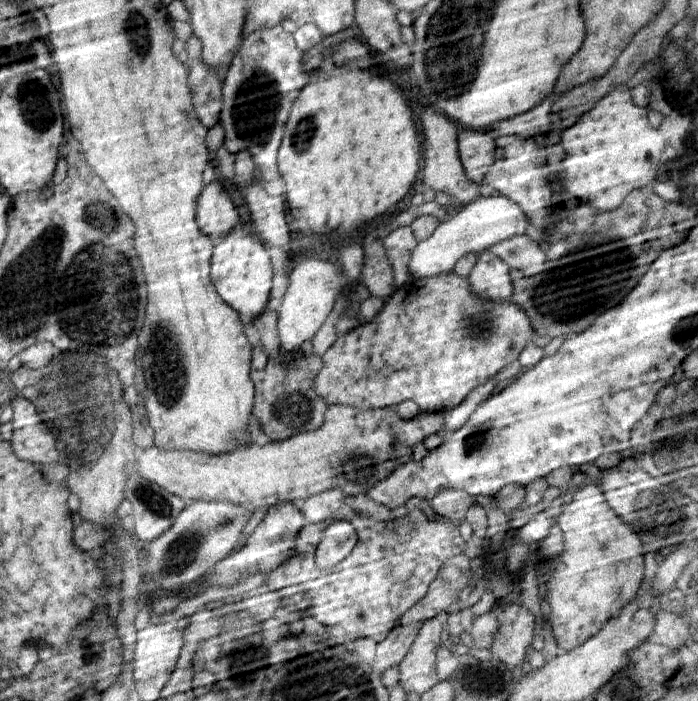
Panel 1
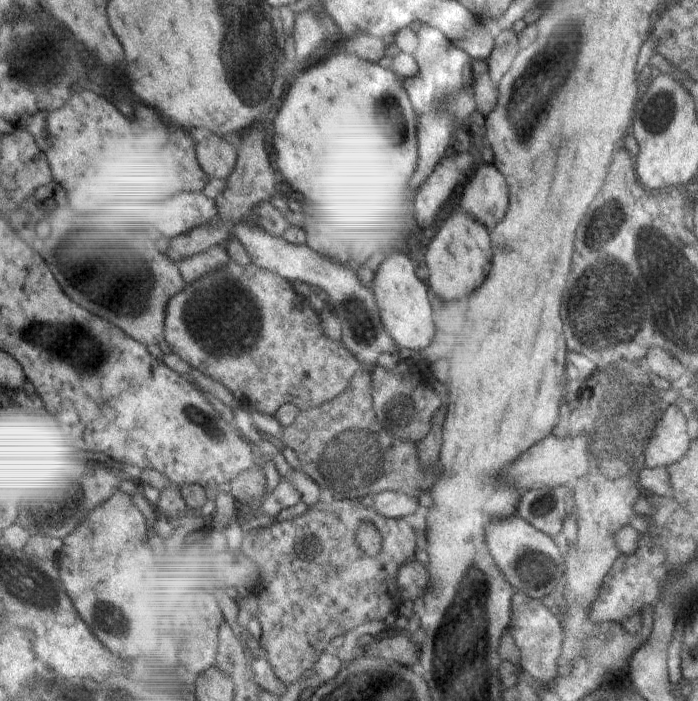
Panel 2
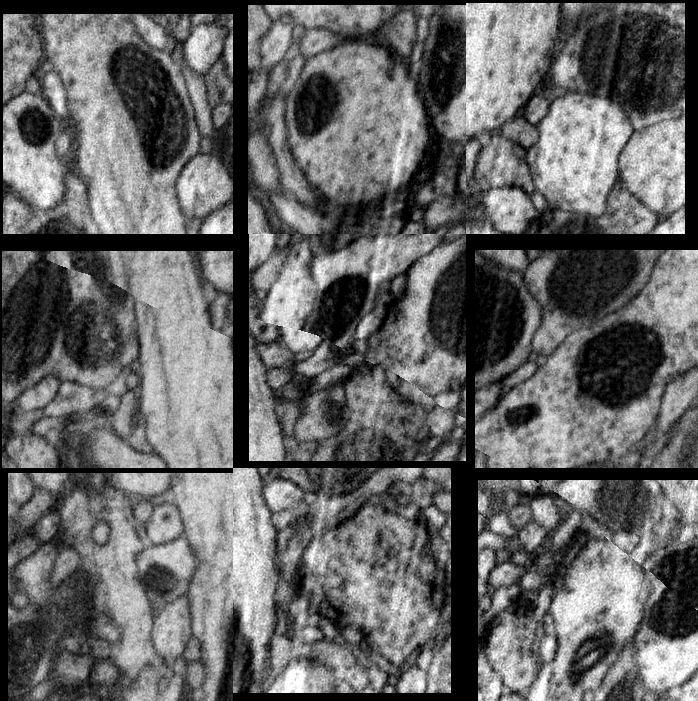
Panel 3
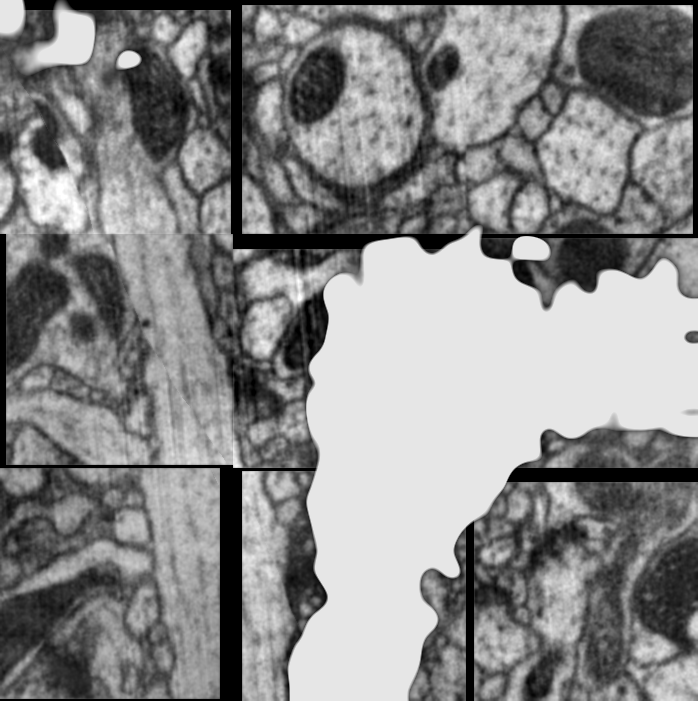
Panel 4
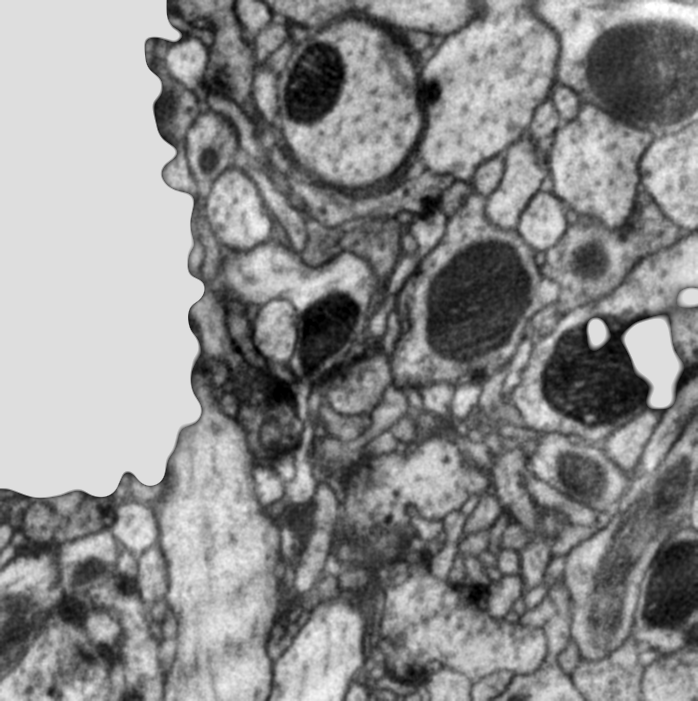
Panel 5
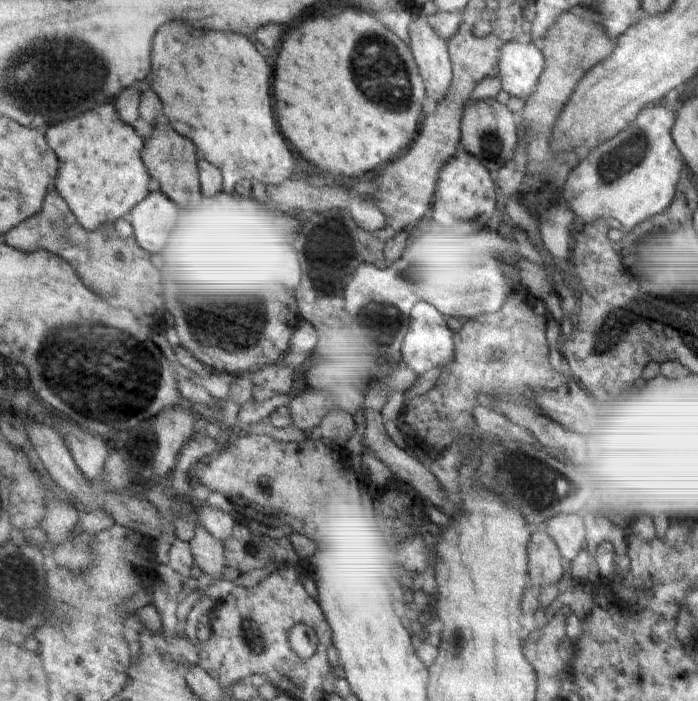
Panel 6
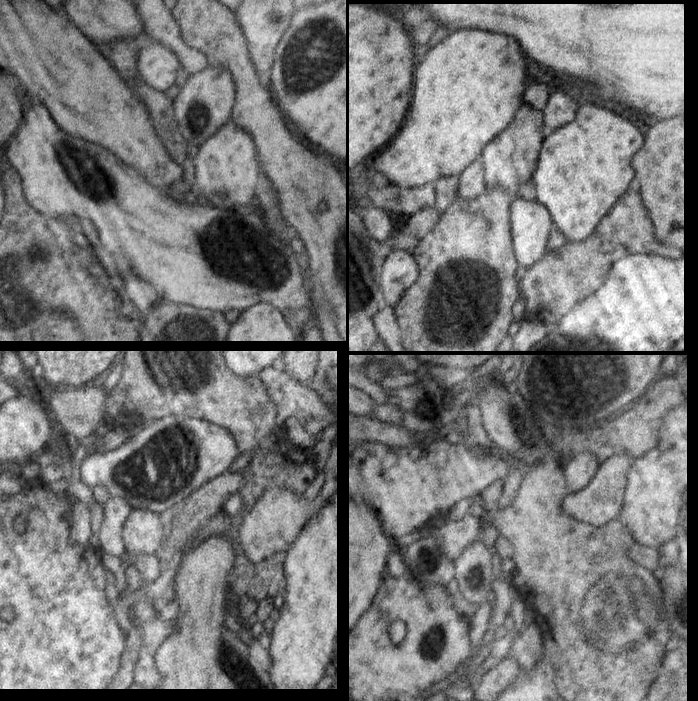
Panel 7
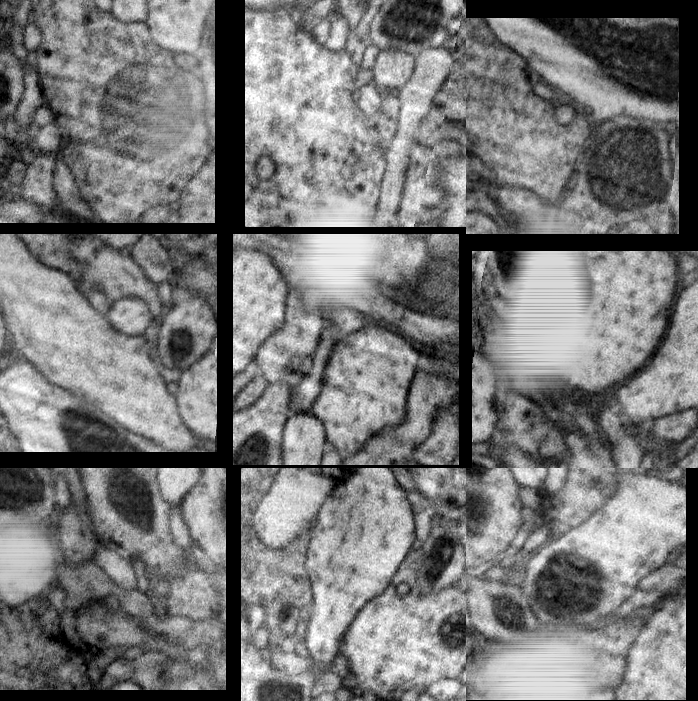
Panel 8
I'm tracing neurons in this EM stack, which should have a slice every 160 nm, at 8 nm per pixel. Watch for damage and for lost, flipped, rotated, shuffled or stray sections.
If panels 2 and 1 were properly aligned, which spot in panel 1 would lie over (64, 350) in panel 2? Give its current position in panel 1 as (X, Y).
(633, 350)

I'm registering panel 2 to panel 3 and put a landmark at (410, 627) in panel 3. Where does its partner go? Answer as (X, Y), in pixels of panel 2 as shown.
(283, 629)

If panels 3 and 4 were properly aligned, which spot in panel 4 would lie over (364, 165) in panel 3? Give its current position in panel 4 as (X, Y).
(362, 159)

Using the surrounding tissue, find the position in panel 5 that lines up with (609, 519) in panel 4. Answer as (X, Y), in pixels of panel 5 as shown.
(606, 517)

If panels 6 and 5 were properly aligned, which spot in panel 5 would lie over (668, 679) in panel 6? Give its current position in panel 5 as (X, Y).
(29, 679)

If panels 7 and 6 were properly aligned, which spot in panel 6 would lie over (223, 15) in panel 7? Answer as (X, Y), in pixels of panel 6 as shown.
(470, 25)

